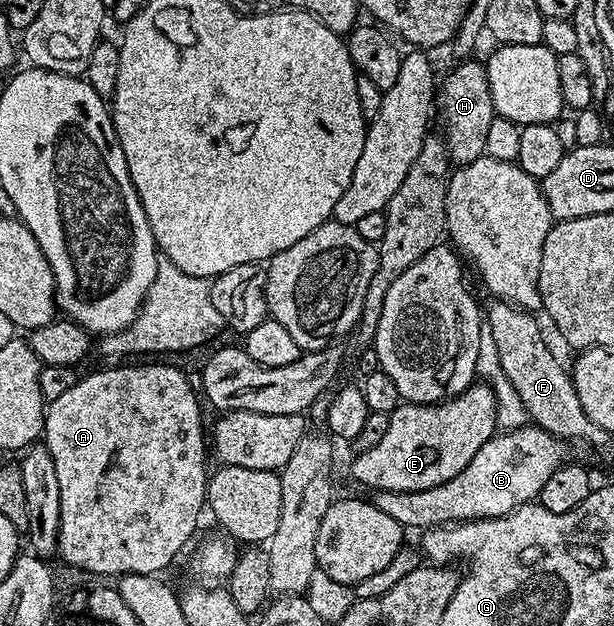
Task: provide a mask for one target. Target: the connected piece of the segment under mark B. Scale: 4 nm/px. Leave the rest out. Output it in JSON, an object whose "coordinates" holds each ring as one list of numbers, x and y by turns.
{"coordinates":[[525,424,517,430,505,430,492,435,478,452,474,460,458,472,446,484,426,488,418,492,390,492,378,490,370,500,386,516,398,520,398,524,409,531,423,532,433,526,447,526,457,522,477,522,479,518,506,516,528,502,539,499,542,484,554,476,554,472,565,461,569,443,556,438,541,426]]}

